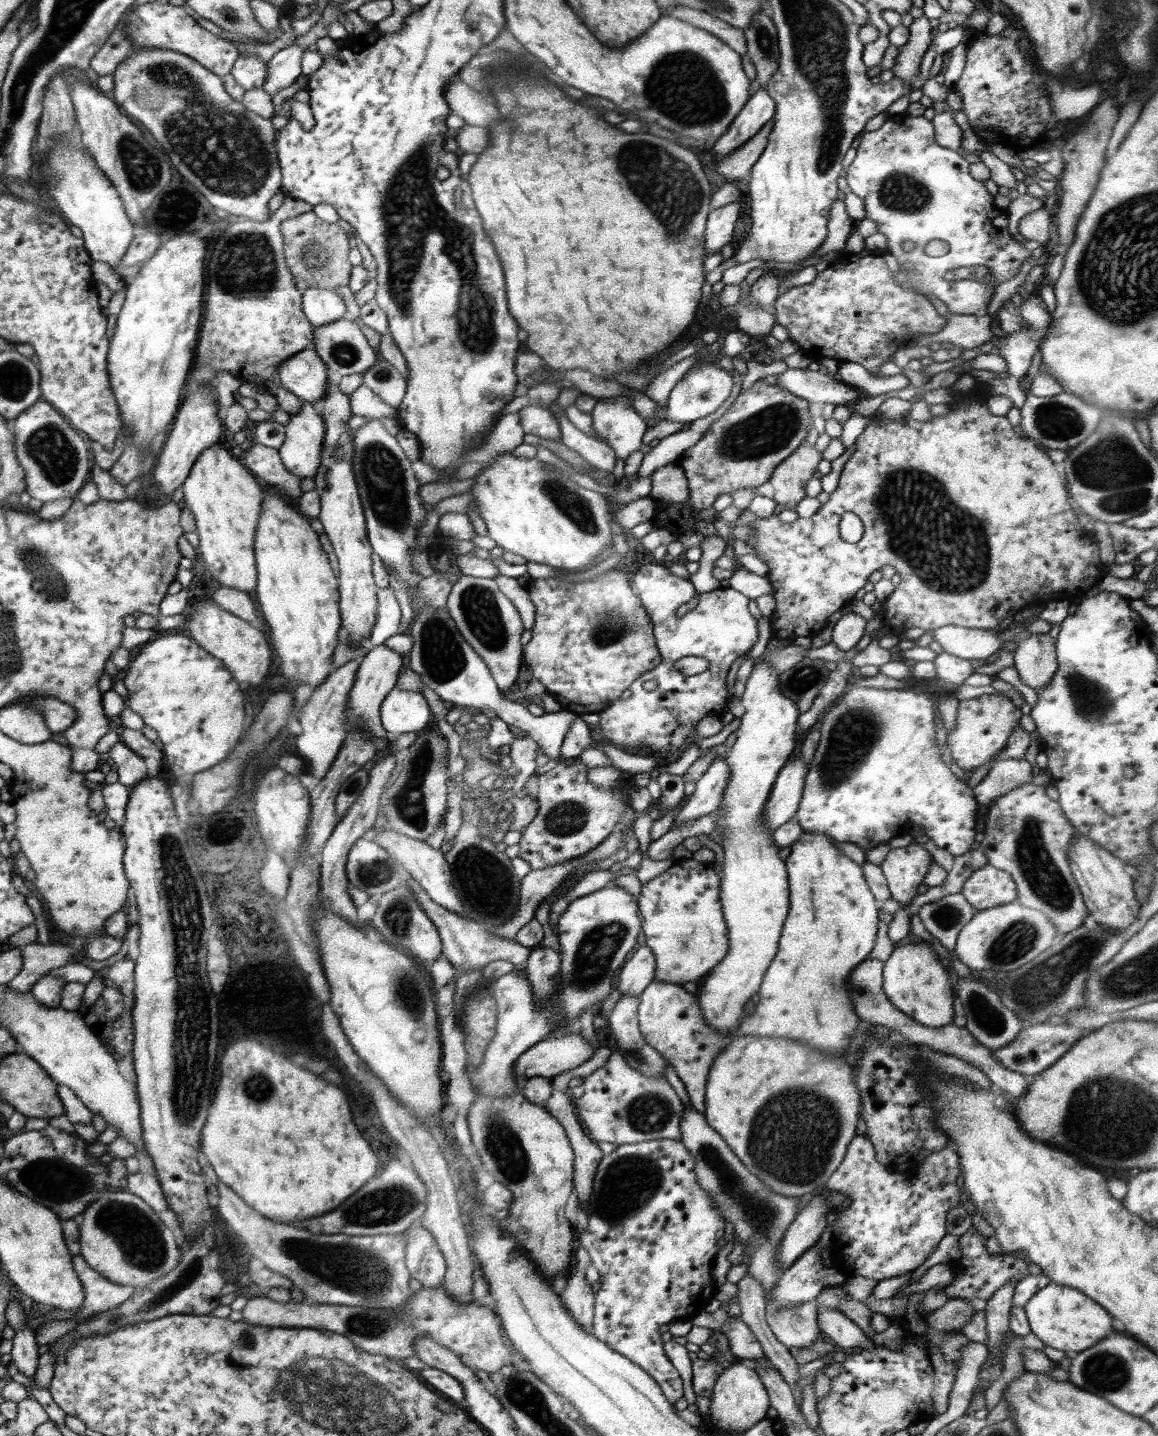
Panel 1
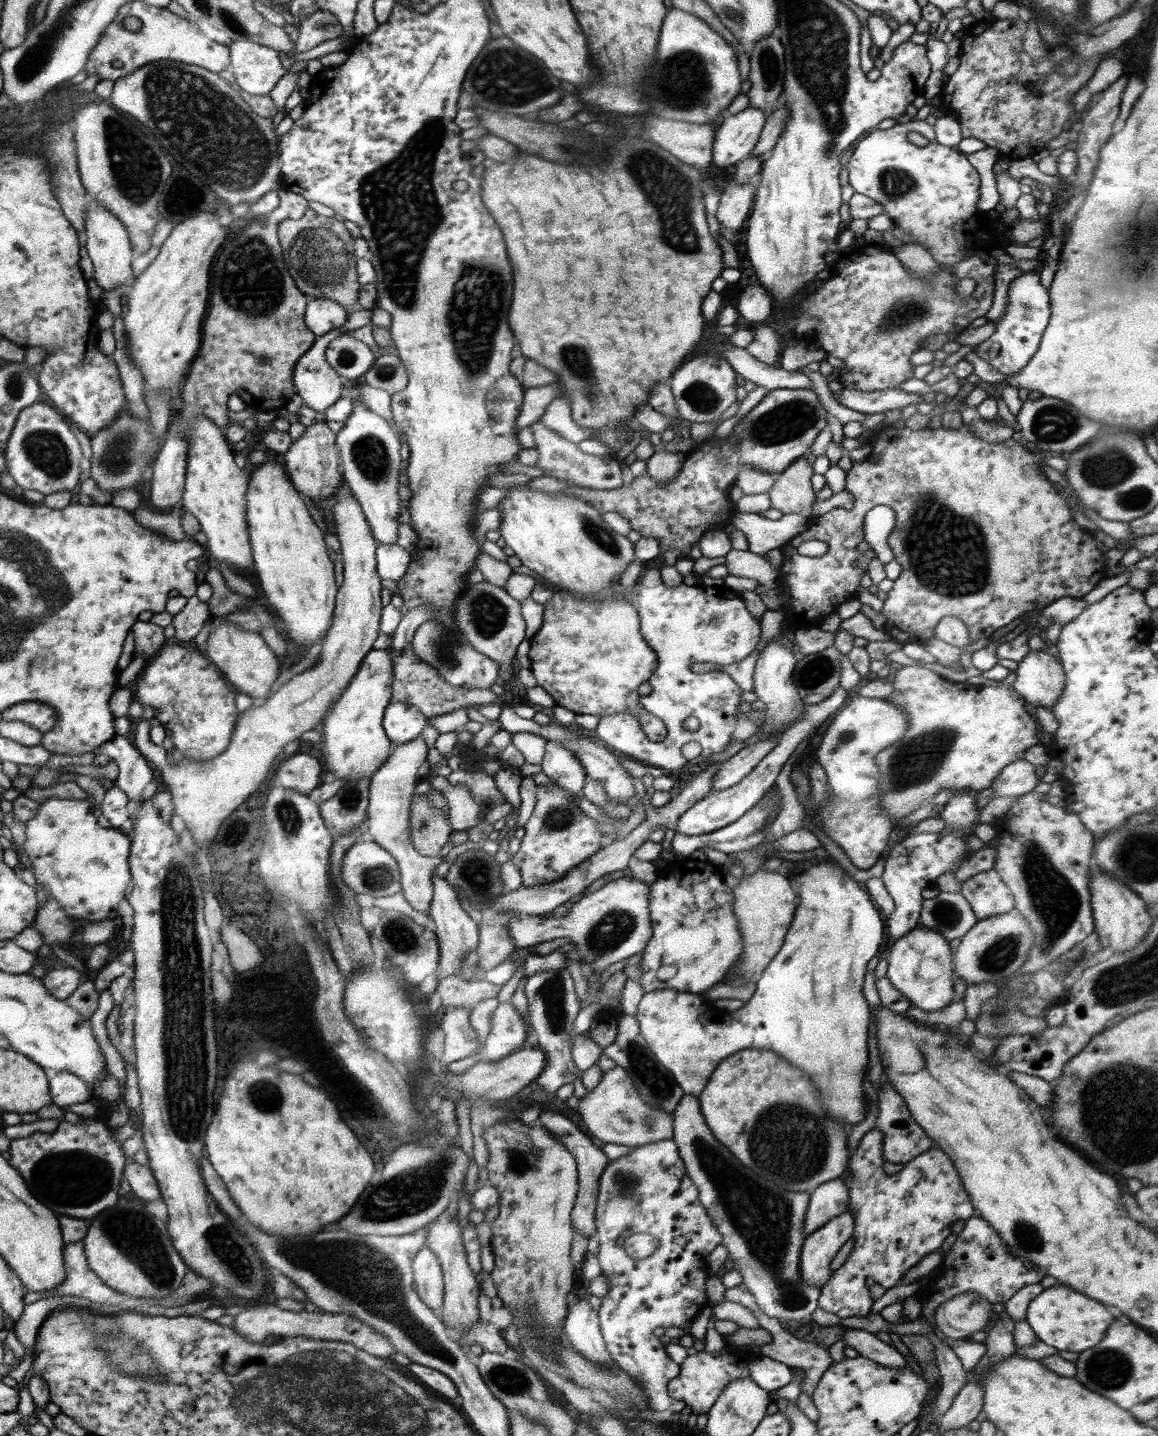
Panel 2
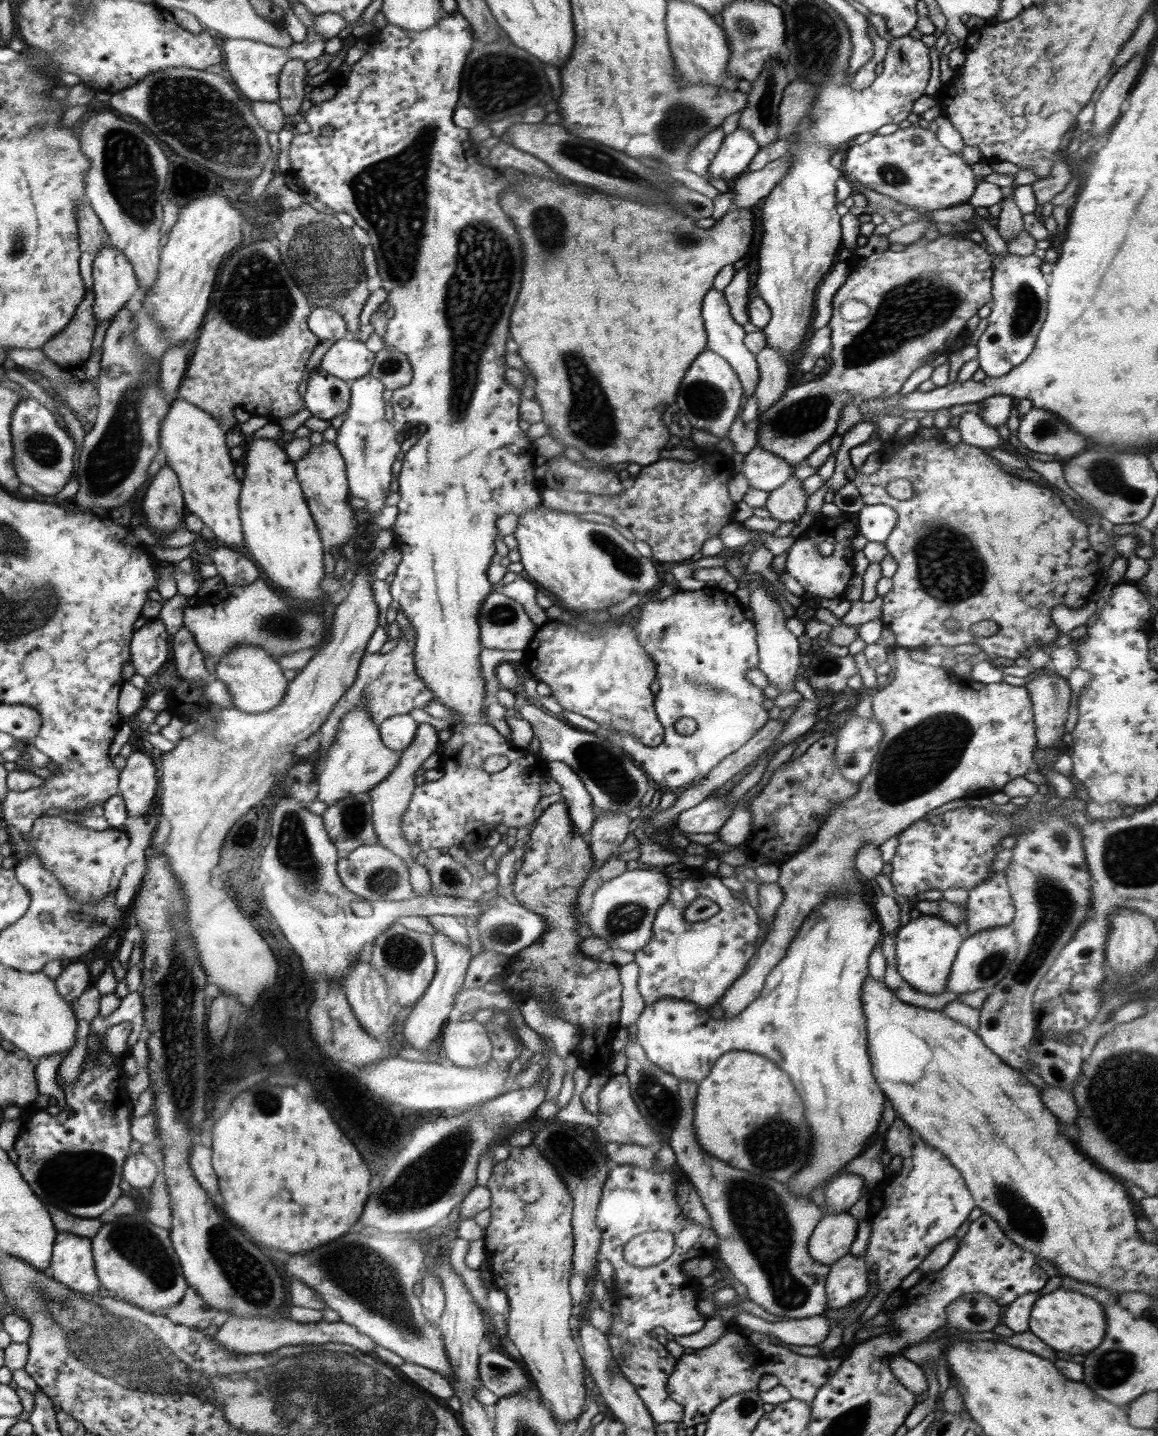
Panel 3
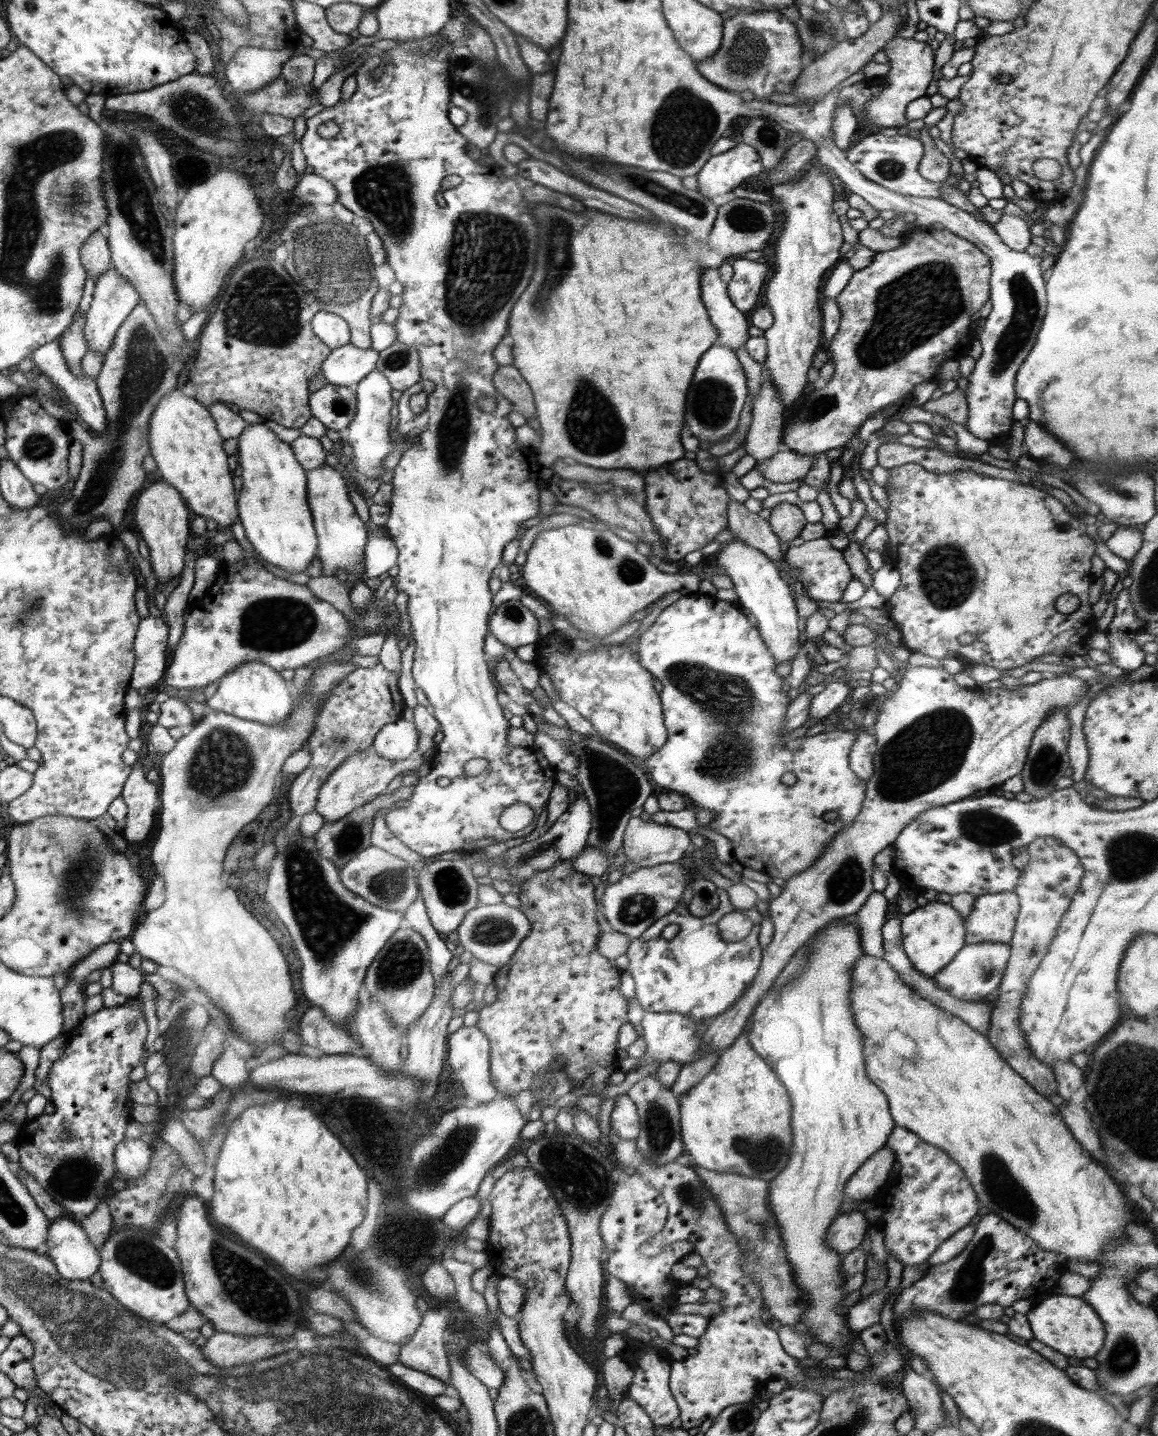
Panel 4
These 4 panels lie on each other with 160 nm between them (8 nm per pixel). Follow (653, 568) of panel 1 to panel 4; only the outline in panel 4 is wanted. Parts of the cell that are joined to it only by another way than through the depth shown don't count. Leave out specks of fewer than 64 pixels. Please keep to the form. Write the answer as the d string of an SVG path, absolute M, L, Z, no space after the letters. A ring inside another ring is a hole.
M686 592L674 603L666 607L654 624L642 634L638 642L636 653L639 663L652 673L653 678L658 678L663 689L660 692L661 705L663 708L664 724L667 728L667 741L664 746L654 752L652 756L641 765L648 776L663 789L668 789L693 800L695 806L700 809L711 810L717 817L710 823L711 831L722 834L728 838L732 845L733 858L743 867L752 868L756 872L762 872L768 876L777 876L785 881L791 876L810 868L820 855L831 844L834 837L851 822L860 812L865 797L865 782L860 780L849 766L849 754L855 741L855 734L844 729L834 730L826 733L818 733L809 737L798 737L789 739L786 731L783 731L785 714L791 700L787 692L782 689L783 677L776 673L777 662L761 640L758 629L753 628L747 620L747 614L739 606L732 607L729 603L717 599L716 596L704 595L700 592ZM786 772L793 772L797 781L795 785L784 785L780 778Z

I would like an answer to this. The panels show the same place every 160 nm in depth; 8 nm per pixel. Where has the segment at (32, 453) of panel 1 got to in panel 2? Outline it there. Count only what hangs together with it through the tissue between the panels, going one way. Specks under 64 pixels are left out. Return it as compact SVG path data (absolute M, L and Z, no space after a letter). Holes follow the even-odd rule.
M36 402L23 408L4 450L7 471L16 485L43 495L71 492L80 481L81 443L65 417L52 404Z

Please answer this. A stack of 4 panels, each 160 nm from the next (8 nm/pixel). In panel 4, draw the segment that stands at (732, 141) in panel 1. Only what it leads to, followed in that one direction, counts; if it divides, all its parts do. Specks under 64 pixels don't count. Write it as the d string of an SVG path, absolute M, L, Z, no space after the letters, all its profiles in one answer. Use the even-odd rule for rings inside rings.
M740 142L732 151L711 155L697 174L697 190L710 199L732 192L746 178L764 172L760 156L752 146Z

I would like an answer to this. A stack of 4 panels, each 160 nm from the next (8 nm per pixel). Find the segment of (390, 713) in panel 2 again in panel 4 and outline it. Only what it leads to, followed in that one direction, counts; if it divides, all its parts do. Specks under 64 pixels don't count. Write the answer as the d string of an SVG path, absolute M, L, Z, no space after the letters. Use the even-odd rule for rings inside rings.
M401 717L385 724L374 737L373 749L390 761L400 761L412 756L419 747L419 730L412 721Z

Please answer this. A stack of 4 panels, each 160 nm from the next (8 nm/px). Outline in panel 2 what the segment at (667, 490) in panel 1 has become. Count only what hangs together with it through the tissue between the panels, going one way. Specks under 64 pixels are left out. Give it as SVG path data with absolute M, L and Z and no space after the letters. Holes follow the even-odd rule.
M655 452L646 460L648 476L656 485L666 486L668 481L676 480L676 476L680 476L686 457L686 452Z

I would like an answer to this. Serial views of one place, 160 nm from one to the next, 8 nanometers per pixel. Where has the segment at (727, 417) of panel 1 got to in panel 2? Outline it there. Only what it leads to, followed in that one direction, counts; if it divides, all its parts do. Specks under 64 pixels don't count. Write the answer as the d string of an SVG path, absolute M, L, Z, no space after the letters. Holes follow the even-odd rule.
M776 388L776 390L771 390L754 409L740 419L726 440L720 440L718 444L704 442L687 451L680 476L676 476L676 480L668 481L666 486L664 484L662 486L656 485L646 473L640 478L635 477L629 486L618 489L595 490L589 487L580 488L576 485L564 488L562 493L574 495L574 497L584 500L588 505L602 513L616 512L626 521L630 520L632 530L640 533L643 538L652 537L660 541L660 555L664 556L668 549L674 549L679 558L686 558L694 544L700 543L704 532L725 527L730 522L730 518L734 516L734 512L731 511L732 504L724 492L735 484L738 471L744 467L752 467L770 473L772 476L780 474L812 446L818 433L826 428L828 416L830 414L820 405L820 399L812 389Z

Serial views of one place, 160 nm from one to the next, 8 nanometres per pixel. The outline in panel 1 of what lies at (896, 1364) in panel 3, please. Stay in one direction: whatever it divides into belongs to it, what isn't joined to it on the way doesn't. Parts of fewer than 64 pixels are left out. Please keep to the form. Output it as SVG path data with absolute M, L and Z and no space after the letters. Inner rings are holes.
M815 1302L815 1307L817 1308L817 1323L820 1331L825 1336L829 1336L832 1342L844 1351L872 1350L877 1347L870 1335L864 1333L839 1309L828 1308L819 1302Z

